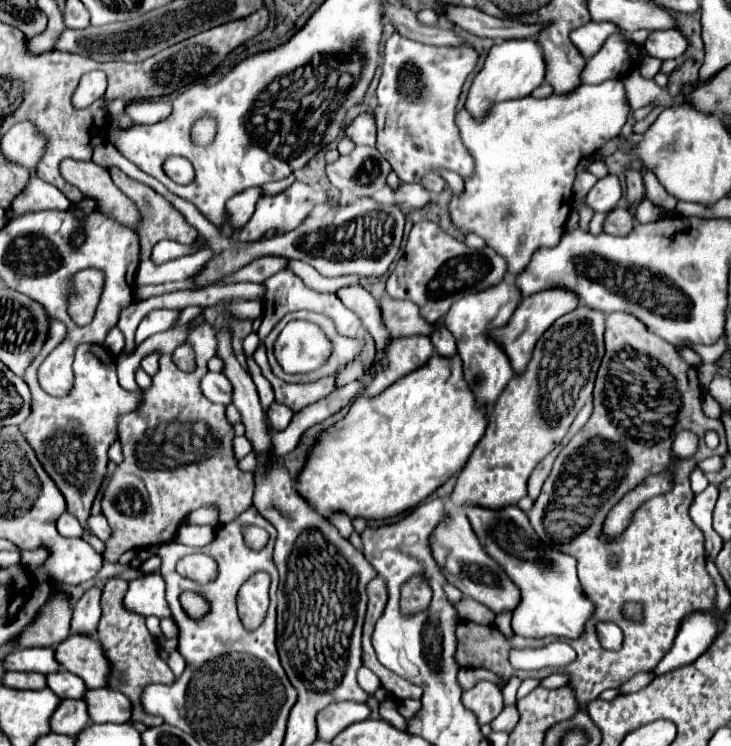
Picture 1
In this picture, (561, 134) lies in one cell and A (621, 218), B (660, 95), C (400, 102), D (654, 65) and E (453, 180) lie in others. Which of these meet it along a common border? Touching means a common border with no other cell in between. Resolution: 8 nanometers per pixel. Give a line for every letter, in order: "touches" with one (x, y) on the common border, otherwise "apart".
A: apart
B: touches (626, 94)
C: touches (465, 146)
D: apart
E: touches (463, 189)

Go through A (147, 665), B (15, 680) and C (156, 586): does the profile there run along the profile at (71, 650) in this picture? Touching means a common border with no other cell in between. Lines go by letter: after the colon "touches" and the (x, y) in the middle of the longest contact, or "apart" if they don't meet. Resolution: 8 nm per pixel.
A: touches (106, 657)
B: apart
C: apart

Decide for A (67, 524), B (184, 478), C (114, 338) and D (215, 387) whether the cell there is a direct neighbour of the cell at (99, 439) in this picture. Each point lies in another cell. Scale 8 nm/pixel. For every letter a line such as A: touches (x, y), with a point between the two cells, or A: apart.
A: touches (76, 519)
B: touches (128, 413)
C: touches (109, 349)
D: apart

